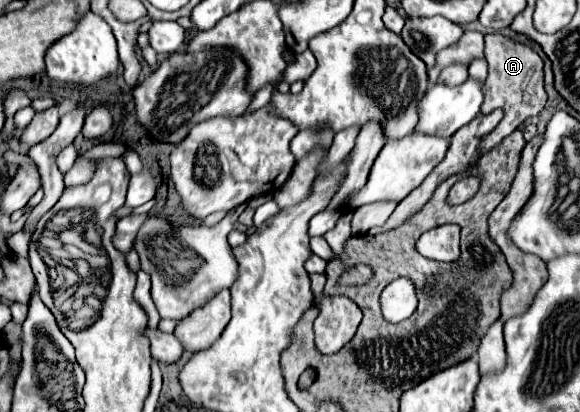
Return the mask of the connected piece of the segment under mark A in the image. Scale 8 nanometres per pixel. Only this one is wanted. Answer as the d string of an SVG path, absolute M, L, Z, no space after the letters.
M492 32L486 34L484 56L488 60L488 78L486 78L486 100L482 104L482 112L492 112L496 108L502 108L504 118L488 136L482 136L479 146L482 155L500 144L502 138L512 134L522 124L524 118L538 116L546 104L544 72L542 72L544 62L530 46L514 42L512 38L502 36L498 32Z

